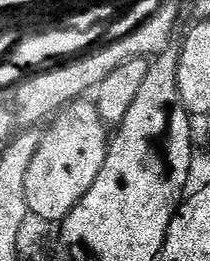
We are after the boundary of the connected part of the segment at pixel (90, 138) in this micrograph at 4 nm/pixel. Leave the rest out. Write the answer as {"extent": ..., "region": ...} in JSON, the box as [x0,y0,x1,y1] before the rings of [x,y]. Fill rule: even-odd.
{"extent":[25,101,109,225],"region":[[[77,101],[69,103],[63,108],[64,112],[57,114],[51,120],[48,132],[44,131],[40,136],[40,144],[34,153],[34,159],[26,172],[25,179],[25,203],[33,216],[42,218],[48,225],[59,225],[64,218],[73,211],[86,197],[90,185],[94,185],[98,173],[102,173],[102,165],[108,156],[109,136],[104,136],[106,125],[101,122],[100,114],[96,109],[95,102]]]}

